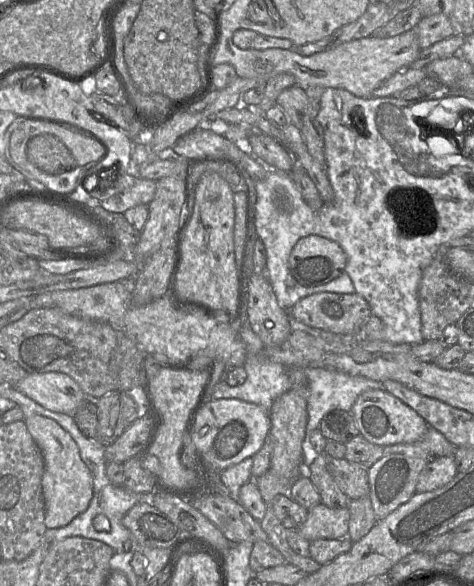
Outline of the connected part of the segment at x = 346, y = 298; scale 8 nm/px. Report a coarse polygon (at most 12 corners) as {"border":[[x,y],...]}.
{"border":[[356,292],[313,294],[286,311],[307,326],[355,334],[372,315]]}

